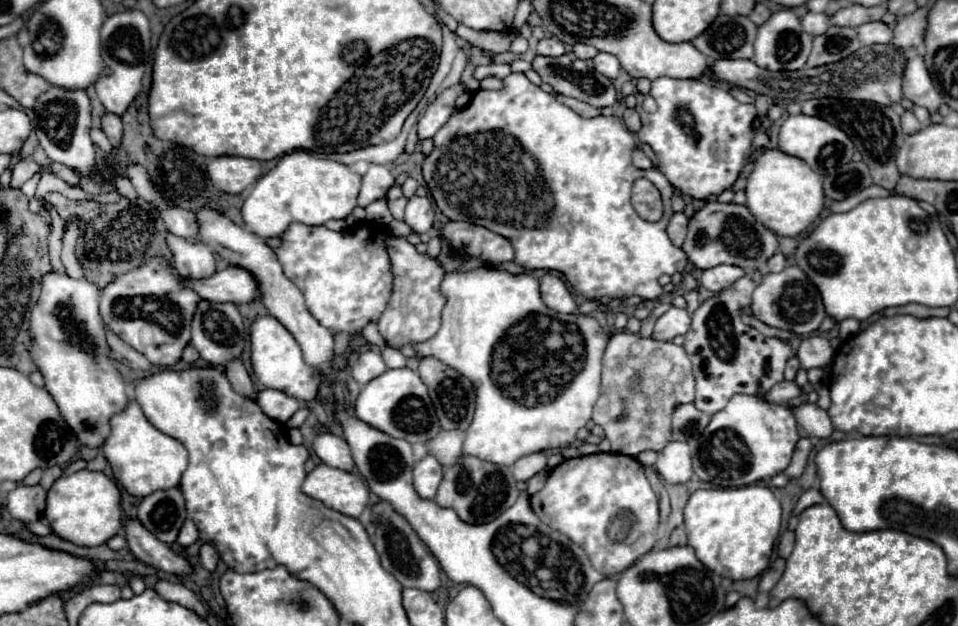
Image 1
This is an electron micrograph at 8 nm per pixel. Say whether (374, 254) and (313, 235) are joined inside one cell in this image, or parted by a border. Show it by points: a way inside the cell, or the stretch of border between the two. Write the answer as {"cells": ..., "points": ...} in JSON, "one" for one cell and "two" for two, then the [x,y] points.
{"cells":"one","points":[[344,246]]}

